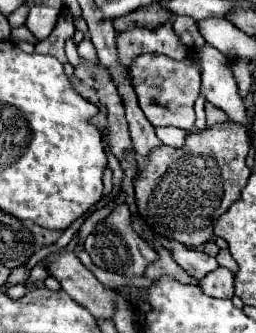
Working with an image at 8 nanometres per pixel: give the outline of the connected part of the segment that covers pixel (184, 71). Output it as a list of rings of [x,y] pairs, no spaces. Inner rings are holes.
[[[140,55],[132,67],[132,85],[138,95],[140,109],[148,117],[148,121],[158,127],[158,125],[172,125],[180,129],[194,129],[194,103],[200,95],[200,61],[198,57],[184,59],[184,61],[172,61],[170,57],[164,55]]]

